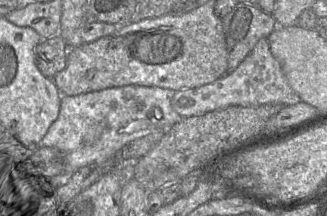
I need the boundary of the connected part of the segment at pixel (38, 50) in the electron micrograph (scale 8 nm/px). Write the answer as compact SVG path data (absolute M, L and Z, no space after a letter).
M60 36L42 39L34 49L35 64L47 78L53 78L66 67L68 45Z

